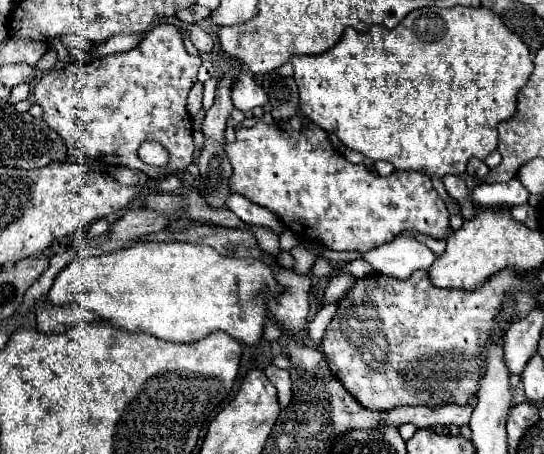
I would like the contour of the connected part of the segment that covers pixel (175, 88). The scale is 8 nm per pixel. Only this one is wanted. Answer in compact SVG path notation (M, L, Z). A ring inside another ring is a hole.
M156 25L146 37L130 51L112 53L98 57L92 63L70 63L64 69L44 73L32 89L34 103L44 109L44 123L54 129L68 147L68 157L86 157L98 159L108 165L122 165L128 169L142 171L154 179L160 179L168 173L182 171L192 163L194 157L194 139L192 139L192 117L186 111L186 99L192 85L198 81L196 73L202 65L200 57L194 57L186 51L182 33L176 25ZM144 141L156 141L164 145L170 153L170 163L164 169L146 165L138 157L138 147Z

